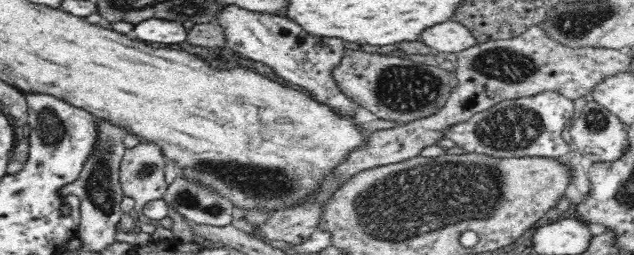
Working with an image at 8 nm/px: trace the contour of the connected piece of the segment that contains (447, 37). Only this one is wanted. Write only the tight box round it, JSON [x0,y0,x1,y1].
[418,22,474,54]

